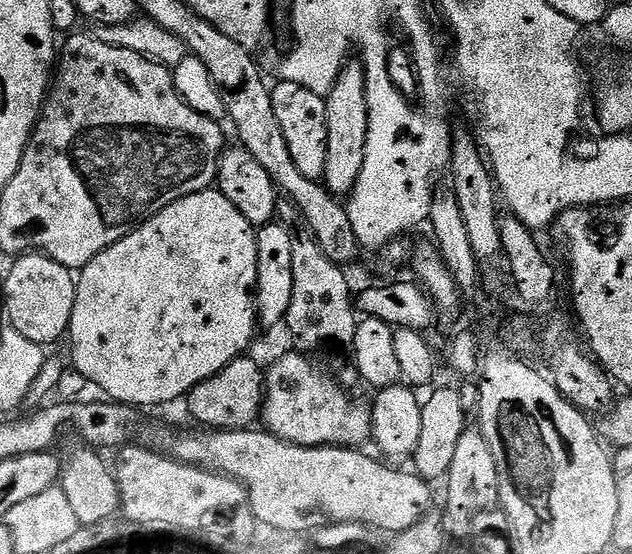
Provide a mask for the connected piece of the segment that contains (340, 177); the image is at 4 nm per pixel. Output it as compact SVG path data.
M350 61L329 91L325 99L327 113L327 165L323 176L324 186L333 195L345 197L352 192L359 181L359 173L363 169L367 137L369 136L369 106L367 105L367 89L365 88L365 68L360 62Z

